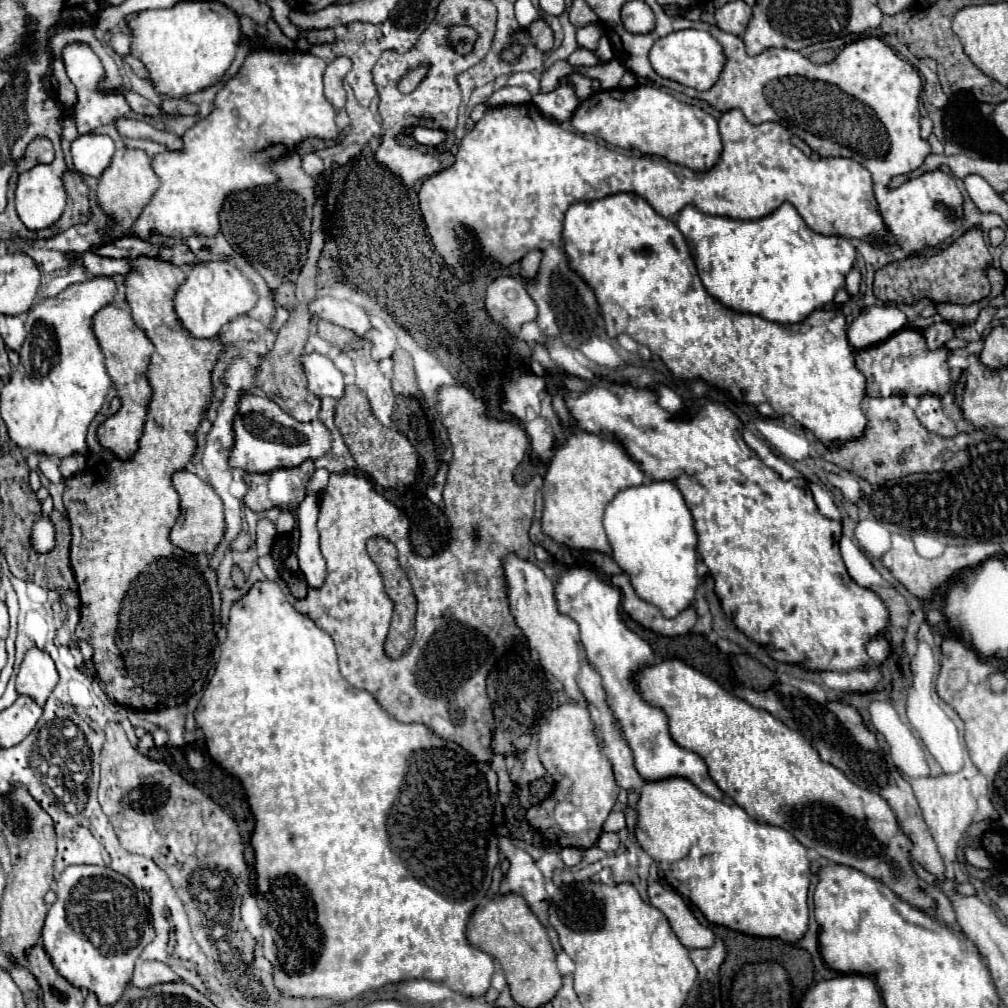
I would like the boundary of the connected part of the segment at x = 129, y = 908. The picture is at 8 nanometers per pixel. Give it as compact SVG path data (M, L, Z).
M71 865L61 873L57 901L51 905L43 927L43 947L55 969L71 985L95 993L97 1001L105 1007L115 1005L131 981L135 961L139 959L145 945L153 939L155 929L149 917L149 895L137 889L125 875L113 871L111 867L97 865Z

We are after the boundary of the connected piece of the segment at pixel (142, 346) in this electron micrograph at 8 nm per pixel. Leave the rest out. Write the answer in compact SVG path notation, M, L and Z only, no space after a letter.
M107 305L107 307L99 309L99 313L95 313L93 333L105 355L107 373L113 379L113 383L119 391L119 397L123 401L121 409L113 417L105 419L99 425L97 437L99 437L101 445L107 445L107 449L111 449L113 453L119 453L119 457L131 457L131 453L135 453L139 433L143 433L145 407L147 407L147 401L151 399L151 387L147 385L147 377L145 377L147 361L149 361L149 353L151 353L151 341L133 323L131 313L127 309L119 309L115 305Z

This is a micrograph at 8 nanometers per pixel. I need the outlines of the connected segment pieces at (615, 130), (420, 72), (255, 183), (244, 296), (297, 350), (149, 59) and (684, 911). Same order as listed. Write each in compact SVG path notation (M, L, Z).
M652 84L591 93L575 109L571 125L575 131L601 137L609 145L637 151L641 155L659 155L693 171L709 171L721 155L717 121L701 109L677 101L671 93Z
M421 65L417 69L409 69L401 79L399 79L399 91L401 93L411 93L427 75L427 65Z
M251 51L241 69L217 93L213 113L181 137L183 151L153 157L161 185L135 221L133 233L137 237L151 231L171 237L213 237L219 233L219 209L229 193L275 183L271 161L289 153L303 139L335 139L339 135L335 109L323 95L325 67L327 63L310 52Z
M209 261L209 263L197 263L183 285L175 291L173 297L175 313L181 323L181 327L195 339L213 339L217 337L219 329L231 321L233 317L249 313L257 303L257 293L251 285L251 281L233 265L227 261Z
M321 201L315 203L313 207L313 219L311 219L311 241L309 241L309 253L307 253L307 261L301 267L299 279L297 279L297 307L291 313L291 317L287 319L287 323L279 329L277 339L273 349L259 359L259 373L255 377L257 389L263 391L271 401L275 401L285 413L289 413L291 417L295 417L297 421L313 421L319 413L321 401L317 395L313 395L307 389L307 377L299 365L299 355L305 353L305 343L307 343L307 335L309 335L309 323L311 323L311 315L309 315L309 303L315 299L315 275L317 275L317 259L319 253L323 249L325 243L325 231L323 231L323 205Z
M181 1L171 9L141 11L129 21L129 27L133 31L131 55L143 61L151 73L153 87L167 97L187 97L209 85L215 85L233 63L241 39L237 15L229 7L215 1Z
M651 883L649 901L667 917L673 933L687 949L701 949L713 945L713 931L695 919L695 915L689 911L685 901L673 887L663 883Z

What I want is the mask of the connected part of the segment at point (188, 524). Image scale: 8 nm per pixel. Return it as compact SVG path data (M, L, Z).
M187 469L175 471L171 479L173 479L173 487L179 493L179 501L181 501L179 503L181 515L169 535L171 543L193 555L213 553L213 549L223 539L223 501L221 501L221 497L211 489L211 485L207 485L205 481L201 481L195 473L191 473Z

